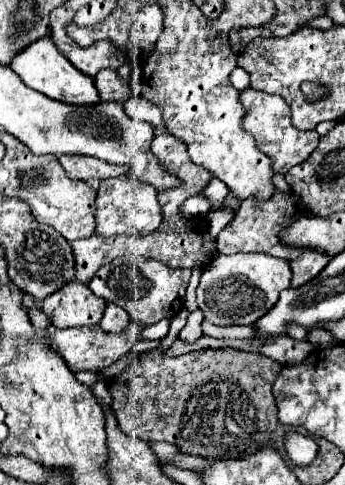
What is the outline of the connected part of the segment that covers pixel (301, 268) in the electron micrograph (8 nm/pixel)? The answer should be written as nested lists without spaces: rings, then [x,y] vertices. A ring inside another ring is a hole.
[[[307,250],[303,252],[301,256],[297,256],[293,262],[291,262],[291,270],[293,270],[293,280],[291,280],[291,286],[297,288],[297,286],[303,286],[305,282],[313,280],[327,264],[329,264],[329,256],[323,254],[323,252],[315,252],[315,250]]]

